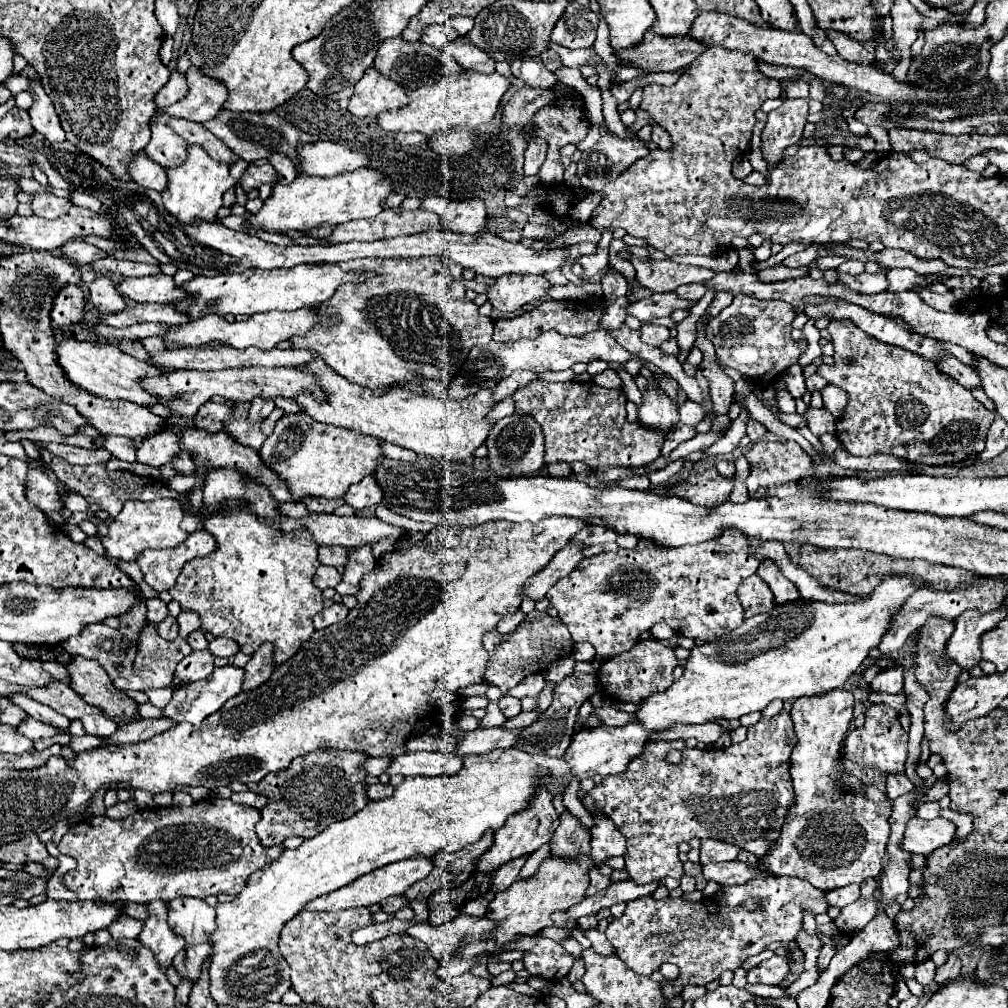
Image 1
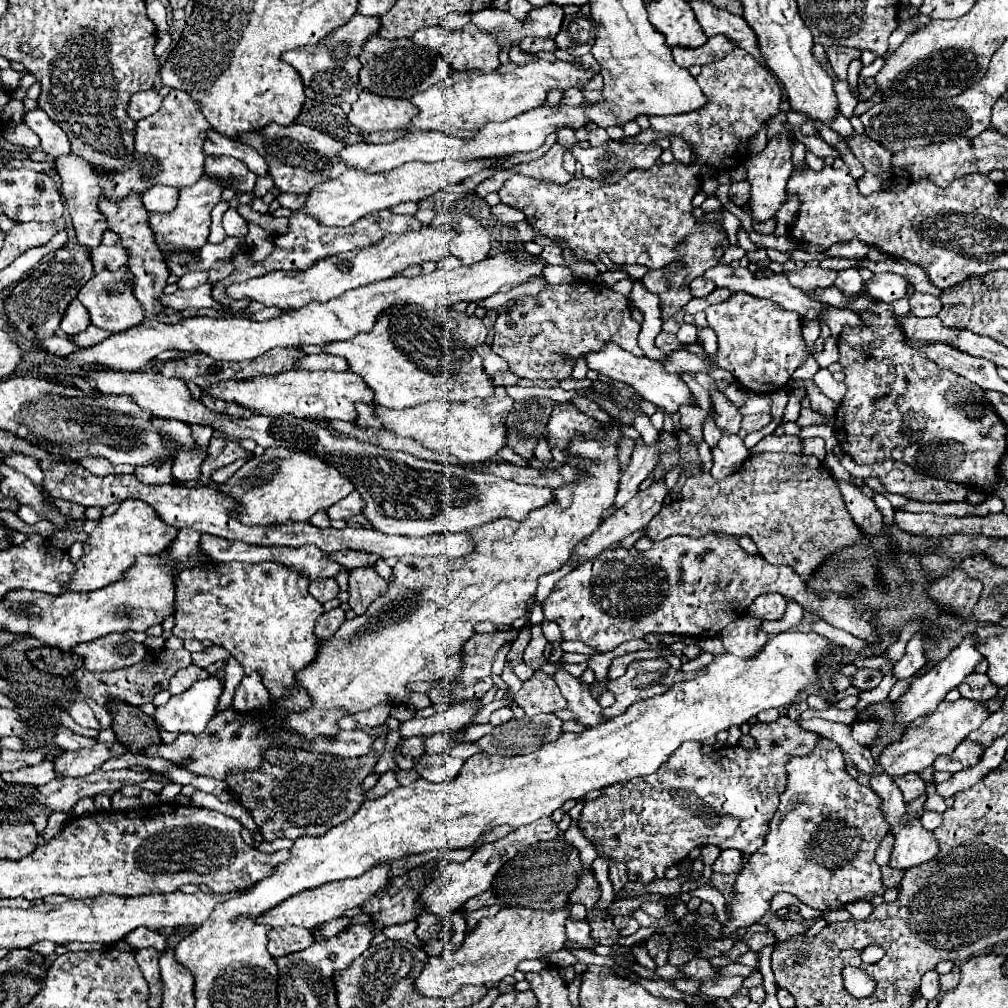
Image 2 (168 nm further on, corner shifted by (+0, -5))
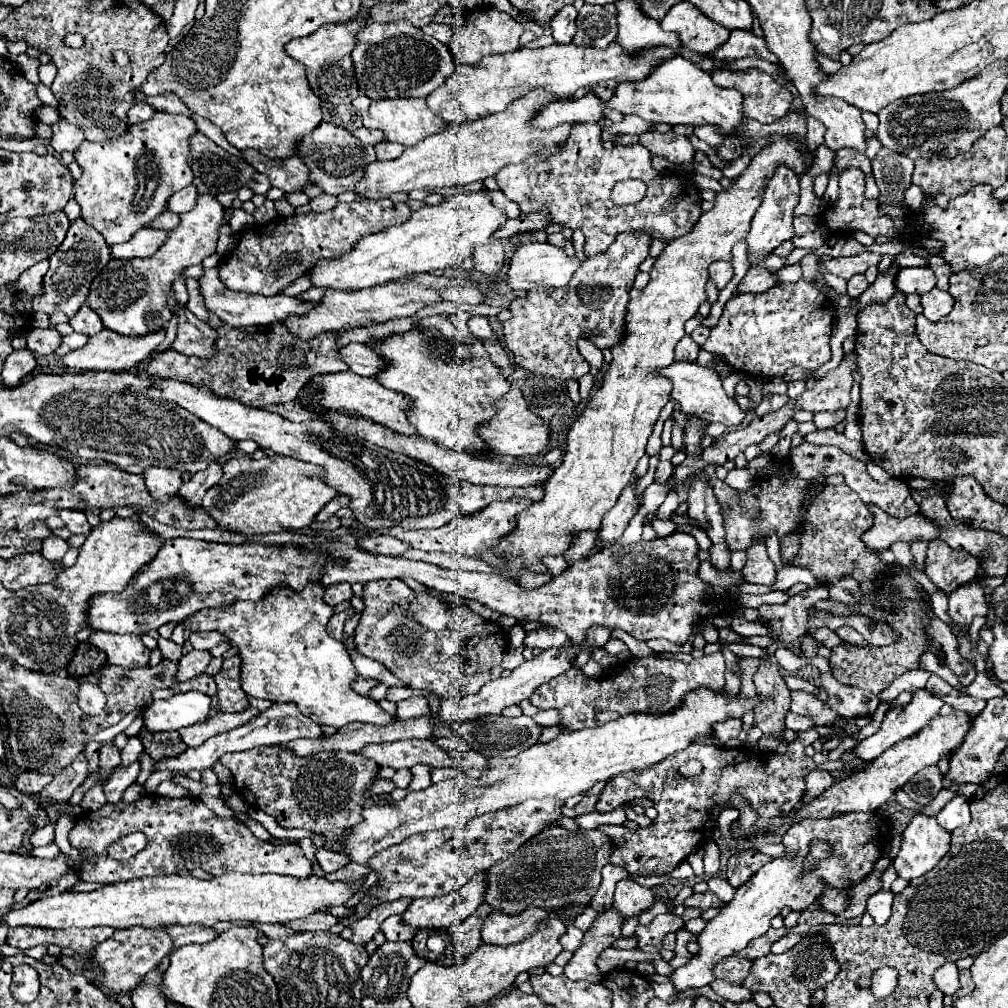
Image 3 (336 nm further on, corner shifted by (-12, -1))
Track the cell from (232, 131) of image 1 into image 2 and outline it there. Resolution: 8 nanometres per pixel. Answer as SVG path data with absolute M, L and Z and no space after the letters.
M267 125L265 129L257 133L245 133L241 135L241 141L245 145L251 145L259 155L269 165L269 175L281 191L287 193L309 193L313 187L319 183L325 183L329 179L335 179L343 171L349 169L347 163L341 163L339 151L345 147L343 141L331 139L329 135L305 127L305 125L291 125L291 127L281 127L281 125Z

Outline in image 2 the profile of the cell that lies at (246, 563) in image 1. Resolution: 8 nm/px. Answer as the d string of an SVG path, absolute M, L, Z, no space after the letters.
M223 563L217 567L201 567L193 571L183 571L177 577L177 597L175 597L175 627L171 633L179 639L209 639L215 645L225 647L243 667L245 675L257 671L277 705L297 713L311 707L309 693L297 683L297 671L311 665L319 651L319 639L313 633L315 621L323 615L323 605L309 595L309 579L299 577L295 571L279 563Z

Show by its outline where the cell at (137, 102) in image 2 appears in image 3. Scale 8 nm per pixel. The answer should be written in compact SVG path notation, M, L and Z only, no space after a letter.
M139 101L137 105L133 105L133 109L129 109L129 123L139 123L139 121L147 121L157 113L155 107L151 107L145 101Z

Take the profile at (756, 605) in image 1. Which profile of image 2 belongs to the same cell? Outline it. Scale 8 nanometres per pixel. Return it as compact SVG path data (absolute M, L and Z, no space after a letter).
M741 617L737 621L733 621L731 625L727 625L719 639L723 641L725 649L741 659L753 659L753 655L757 655L757 651L761 651L761 647L765 647L767 643L767 633L763 633L759 629L757 619L753 617Z

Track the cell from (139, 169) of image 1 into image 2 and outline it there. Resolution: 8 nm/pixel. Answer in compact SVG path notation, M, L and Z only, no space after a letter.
M155 185L143 195L143 205L149 213L169 213L173 207L177 207L179 191L175 187Z

